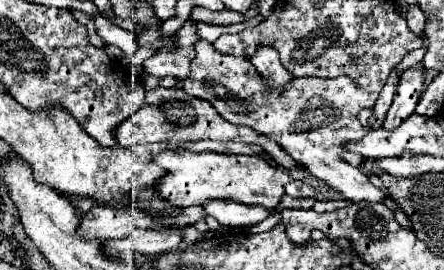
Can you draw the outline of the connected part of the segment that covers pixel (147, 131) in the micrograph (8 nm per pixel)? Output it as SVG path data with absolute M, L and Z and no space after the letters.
M157 86L155 90L149 90L145 96L145 106L141 110L137 110L129 120L125 120L123 124L117 126L115 138L117 138L119 146L125 146L125 148L131 148L135 144L149 144L149 142L171 142L173 146L175 146L175 142L183 144L189 140L245 142L245 144L261 146L265 150L265 154L285 172L303 172L305 170L303 164L293 160L277 142L269 140L265 134L255 132L253 128L229 124L209 102L205 102L201 98L191 98L179 86L175 86L175 88Z

